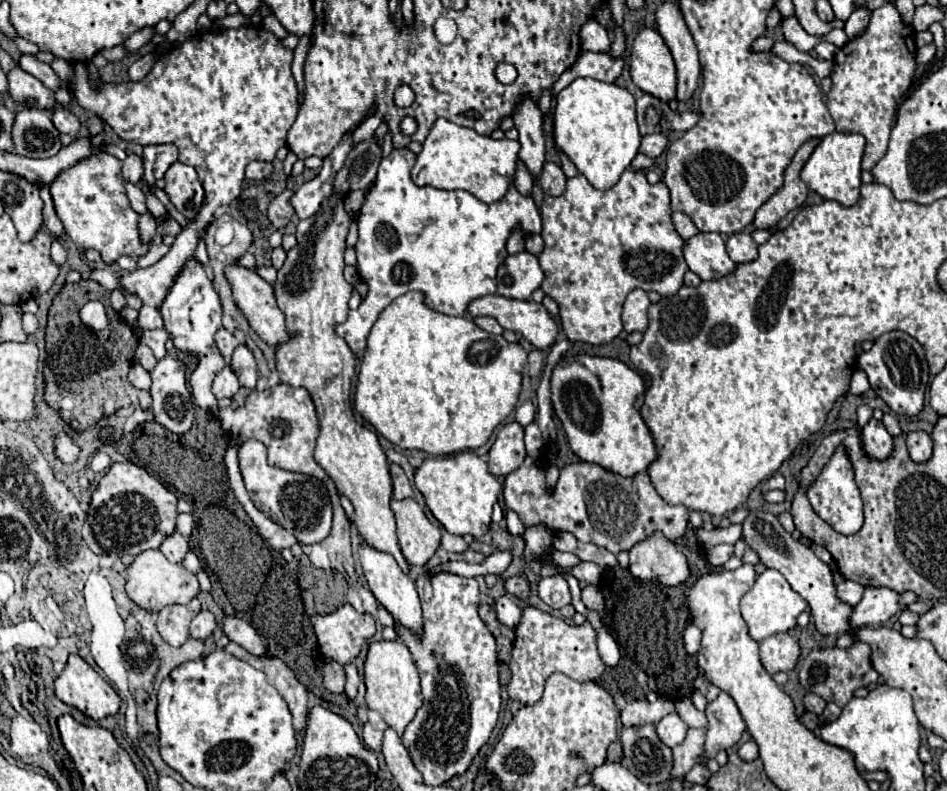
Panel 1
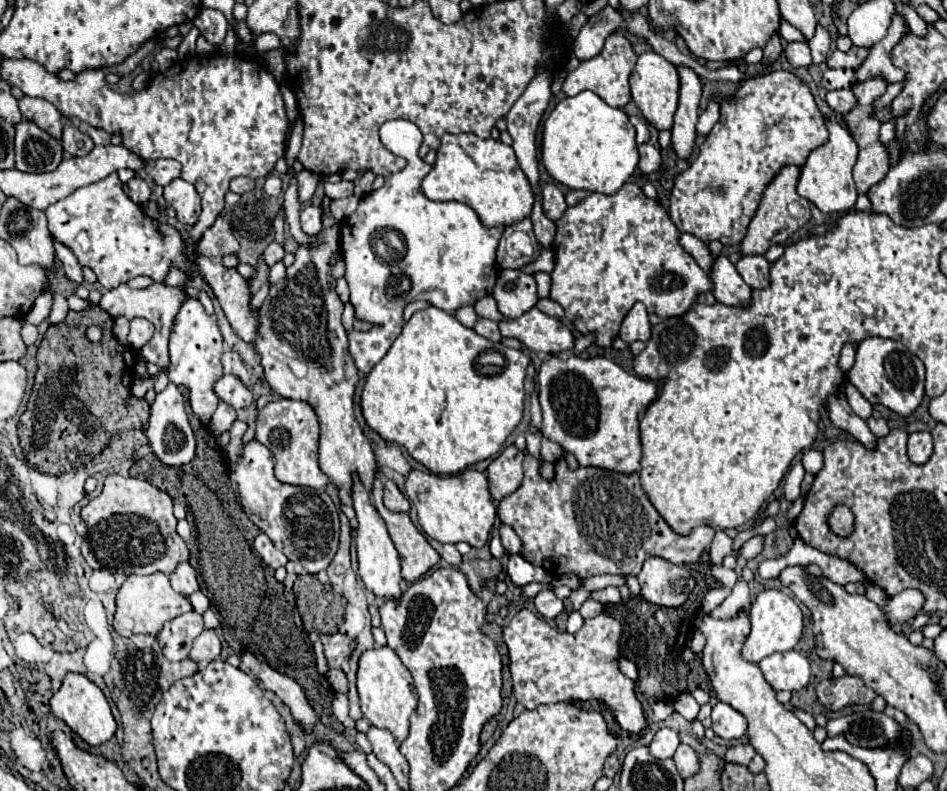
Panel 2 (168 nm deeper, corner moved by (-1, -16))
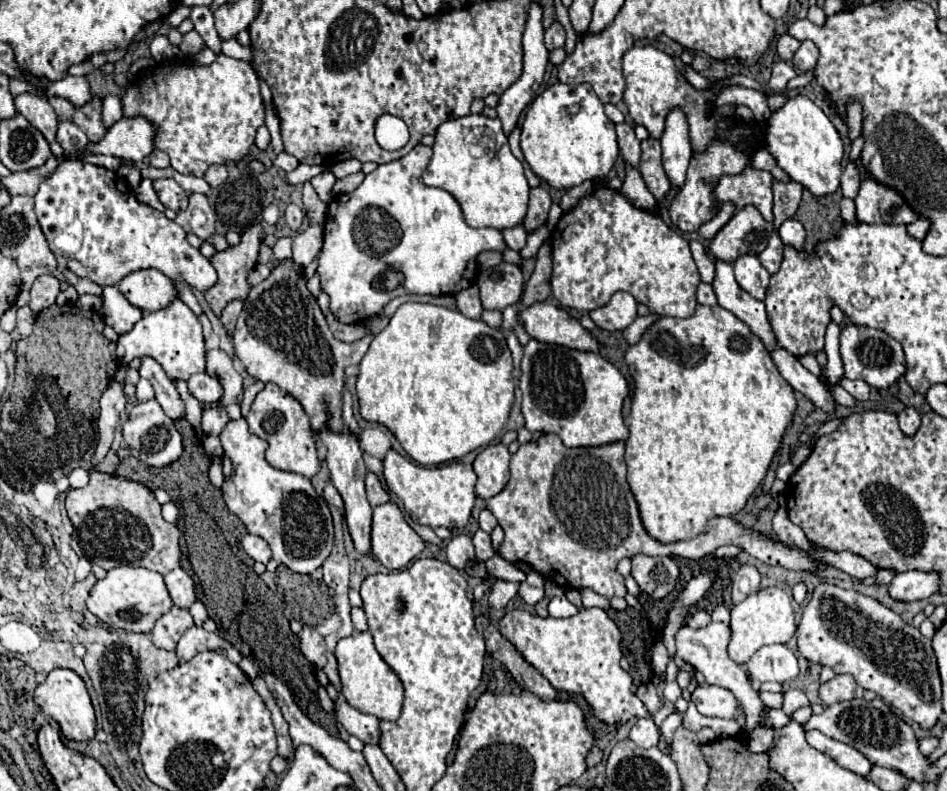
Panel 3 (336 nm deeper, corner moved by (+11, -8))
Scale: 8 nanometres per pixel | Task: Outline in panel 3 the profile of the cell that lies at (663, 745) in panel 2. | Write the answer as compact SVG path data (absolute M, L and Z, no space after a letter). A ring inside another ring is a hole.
M639 718L637 724L633 724L629 738L639 746L639 748L651 748L659 744L659 728L651 718Z

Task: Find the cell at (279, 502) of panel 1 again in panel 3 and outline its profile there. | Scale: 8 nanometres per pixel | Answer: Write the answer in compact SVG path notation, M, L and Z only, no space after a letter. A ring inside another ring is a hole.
M243 418L229 420L229 424L221 432L221 444L233 464L231 476L225 478L225 482L221 486L229 512L233 512L237 518L241 518L251 534L261 536L271 546L273 558L279 564L285 564L287 568L291 568L293 572L299 572L299 574L315 572L325 562L325 558L329 556L331 546L333 546L333 522L331 522L331 512L329 512L325 498L315 492L309 478L293 474L293 472L281 472L281 470L275 470L273 466L269 466L265 460L265 448L267 448L265 440L253 436Z

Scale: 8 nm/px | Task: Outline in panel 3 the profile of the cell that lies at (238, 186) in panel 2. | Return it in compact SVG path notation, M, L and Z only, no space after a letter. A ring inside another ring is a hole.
M211 166L211 168L205 172L205 180L211 184L211 188L221 186L221 184L227 180L227 168L225 168L225 166Z

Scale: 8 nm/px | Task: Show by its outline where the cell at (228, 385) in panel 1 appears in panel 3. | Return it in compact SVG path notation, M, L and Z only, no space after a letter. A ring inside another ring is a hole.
M219 404L219 406L203 410L203 426L201 428L203 428L205 434L219 434L229 420L231 418L229 418L225 406Z

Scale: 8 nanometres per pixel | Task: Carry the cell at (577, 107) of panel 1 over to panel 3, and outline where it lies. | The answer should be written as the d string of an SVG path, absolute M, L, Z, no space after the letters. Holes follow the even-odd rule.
M561 82L549 86L529 106L521 126L521 150L535 176L557 190L607 176L619 156L615 124L607 118L591 84L569 86Z

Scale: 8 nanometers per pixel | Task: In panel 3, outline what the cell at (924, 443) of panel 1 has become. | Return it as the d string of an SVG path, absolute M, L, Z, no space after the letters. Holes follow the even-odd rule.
M905 408L901 414L899 414L899 428L905 436L913 436L921 426L921 416L917 414L917 410L913 408Z

